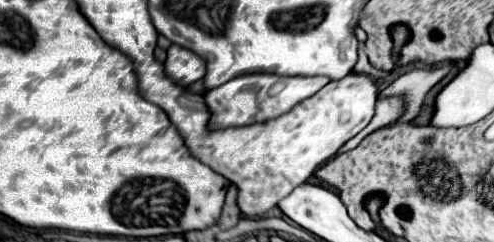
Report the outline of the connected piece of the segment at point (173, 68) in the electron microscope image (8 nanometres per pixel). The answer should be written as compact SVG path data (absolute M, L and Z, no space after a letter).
M171 45L167 49L165 73L177 85L187 87L187 85L203 79L203 75L205 75L205 63L193 51L187 51L185 47L179 47L179 45Z

